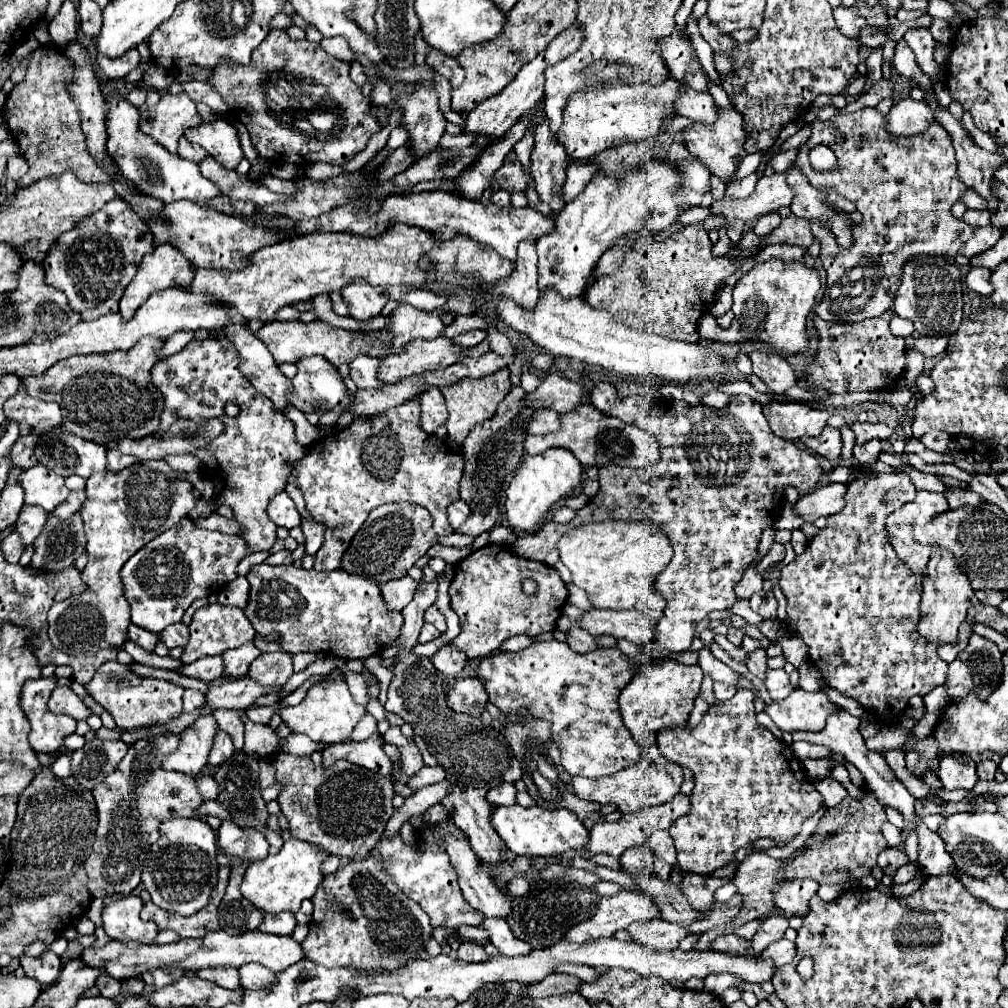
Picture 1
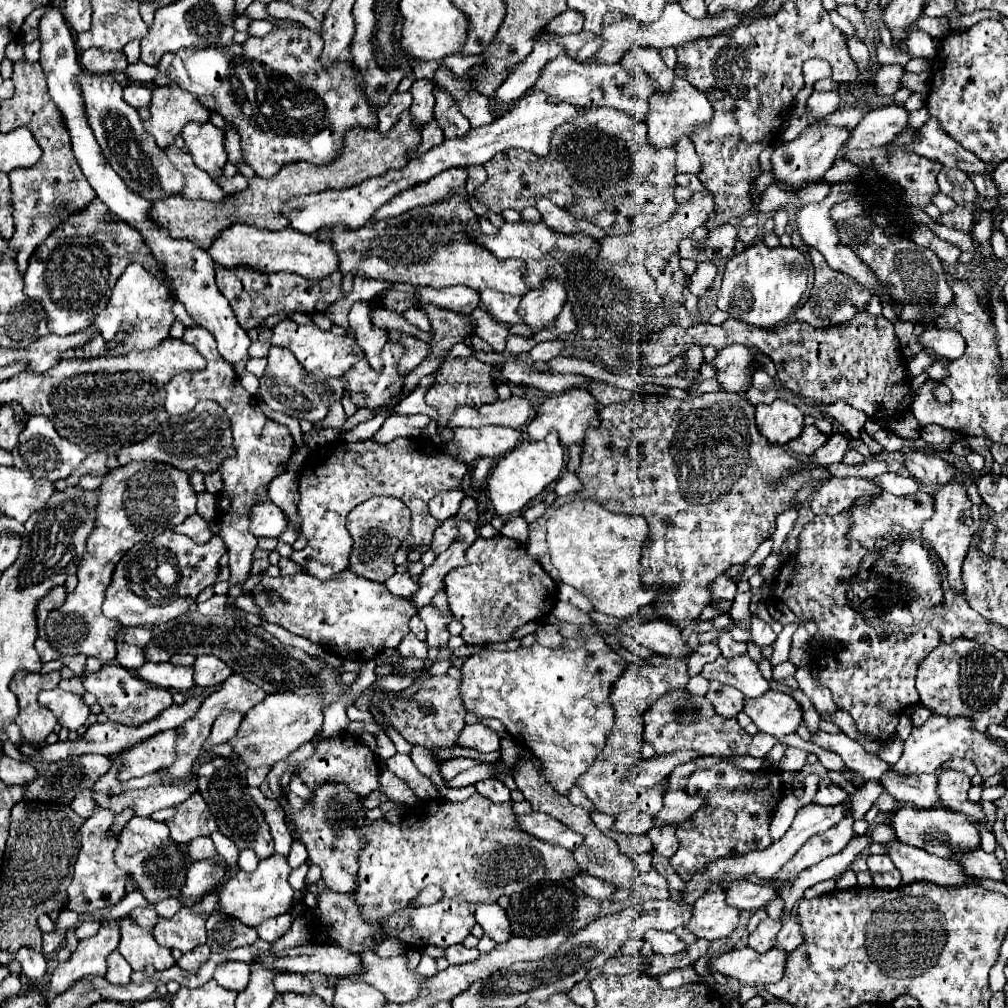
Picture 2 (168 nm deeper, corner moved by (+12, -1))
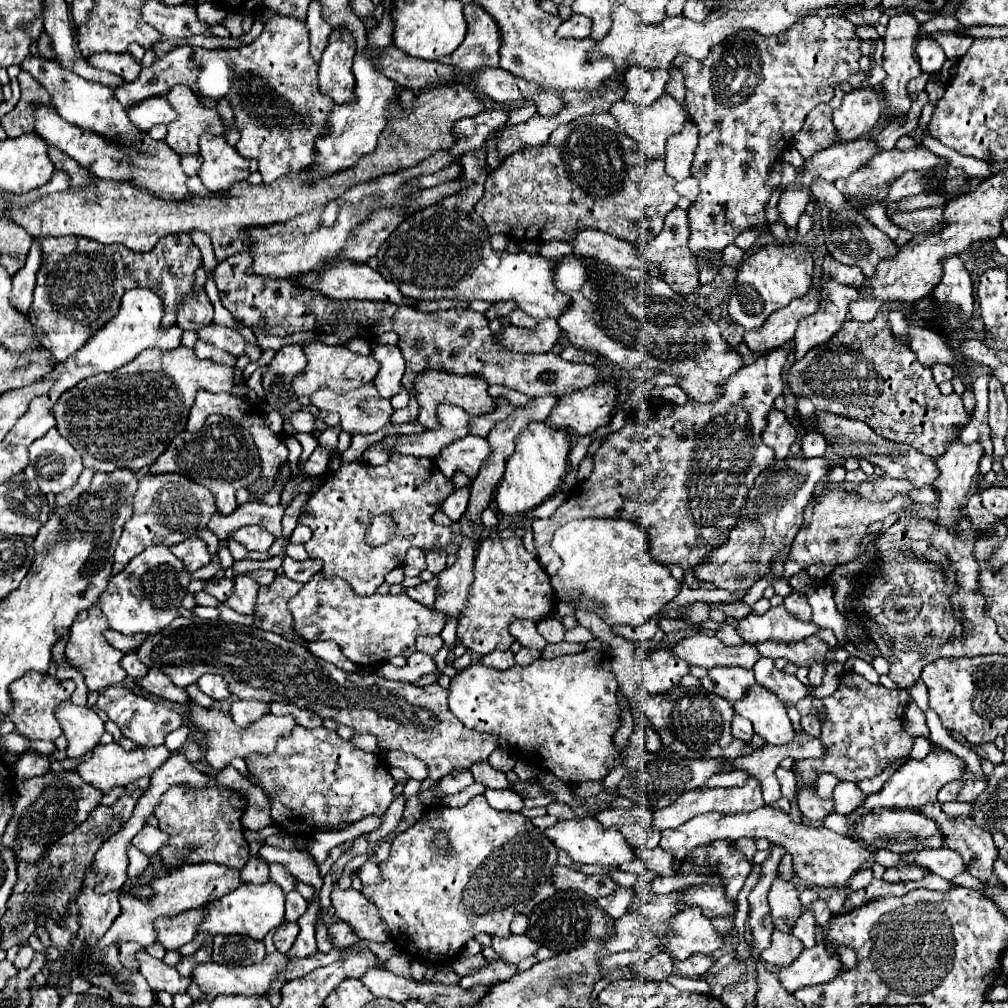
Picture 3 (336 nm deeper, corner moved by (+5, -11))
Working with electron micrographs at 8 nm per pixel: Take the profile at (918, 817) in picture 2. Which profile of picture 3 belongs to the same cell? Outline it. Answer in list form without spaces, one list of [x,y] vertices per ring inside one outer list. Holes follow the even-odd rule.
[[[874,808],[872,812],[864,814],[854,824],[854,834],[860,842],[868,844],[870,848],[884,848],[898,854],[906,852],[918,852],[922,848],[942,848],[944,840],[940,840],[940,834],[936,832],[936,824],[928,820],[922,812],[916,810],[894,810],[894,808]]]

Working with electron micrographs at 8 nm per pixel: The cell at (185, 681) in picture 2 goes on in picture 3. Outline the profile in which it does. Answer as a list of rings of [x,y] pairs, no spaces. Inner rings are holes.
[[[148,672],[144,678],[136,680],[136,686],[140,686],[142,690],[154,694],[154,696],[160,696],[164,700],[170,700],[170,702],[178,702],[178,704],[186,704],[190,698],[186,694],[184,688],[176,688],[164,674],[160,672]]]

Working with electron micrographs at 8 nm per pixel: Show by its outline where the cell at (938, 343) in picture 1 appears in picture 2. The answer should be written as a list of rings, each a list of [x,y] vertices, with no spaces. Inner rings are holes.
[[[933,328],[933,348],[929,346],[931,354],[953,360],[953,358],[959,358],[963,350],[965,350],[965,342],[957,332]],[[957,338],[959,338],[959,346],[957,346]]]

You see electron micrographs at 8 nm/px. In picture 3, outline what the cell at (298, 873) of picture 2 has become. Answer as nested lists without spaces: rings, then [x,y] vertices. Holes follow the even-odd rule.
[[[332,950],[328,954],[322,954],[322,952],[316,952],[314,956],[308,956],[308,958],[296,958],[296,960],[290,960],[286,964],[286,970],[280,974],[280,978],[272,984],[272,988],[268,990],[266,996],[270,996],[272,992],[278,992],[288,980],[294,980],[294,978],[300,978],[300,976],[306,976],[308,972],[316,970],[316,968],[322,968],[322,966],[328,966],[332,962],[336,962],[340,958],[342,950]]]

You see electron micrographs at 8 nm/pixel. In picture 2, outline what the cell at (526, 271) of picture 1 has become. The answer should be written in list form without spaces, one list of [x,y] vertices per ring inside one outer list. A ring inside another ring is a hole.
[[[491,288],[481,290],[479,296],[481,296],[481,302],[485,304],[487,312],[489,312],[495,320],[499,320],[499,322],[503,322],[503,324],[523,324],[523,318],[517,314],[521,296],[503,294],[503,292],[491,290]]]

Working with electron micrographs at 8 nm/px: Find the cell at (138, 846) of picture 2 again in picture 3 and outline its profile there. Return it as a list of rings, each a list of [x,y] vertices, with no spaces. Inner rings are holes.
[[[146,824],[132,840],[132,844],[136,848],[140,848],[146,856],[156,856],[158,848],[162,848],[166,844],[166,834],[162,834],[158,828]]]

